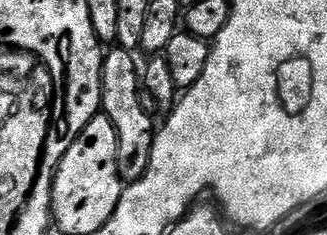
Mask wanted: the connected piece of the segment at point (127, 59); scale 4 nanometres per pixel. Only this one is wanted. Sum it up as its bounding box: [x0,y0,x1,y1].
[101,46,157,182]

